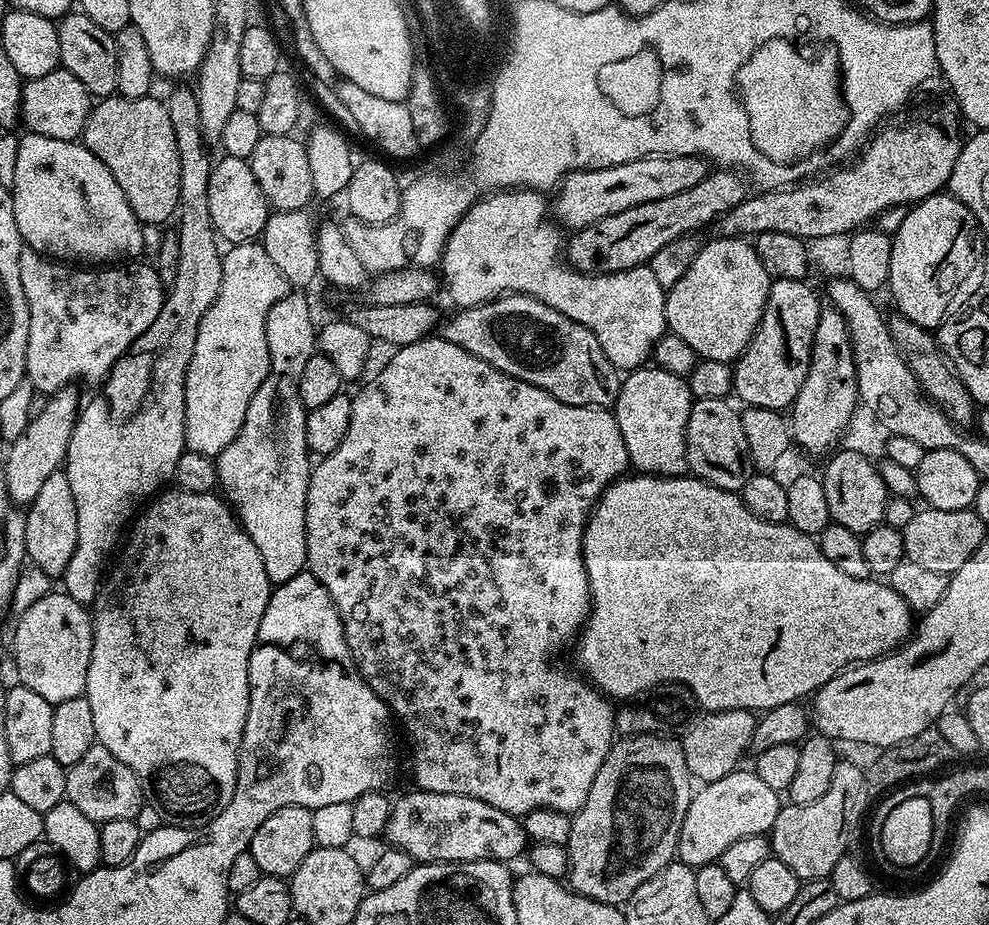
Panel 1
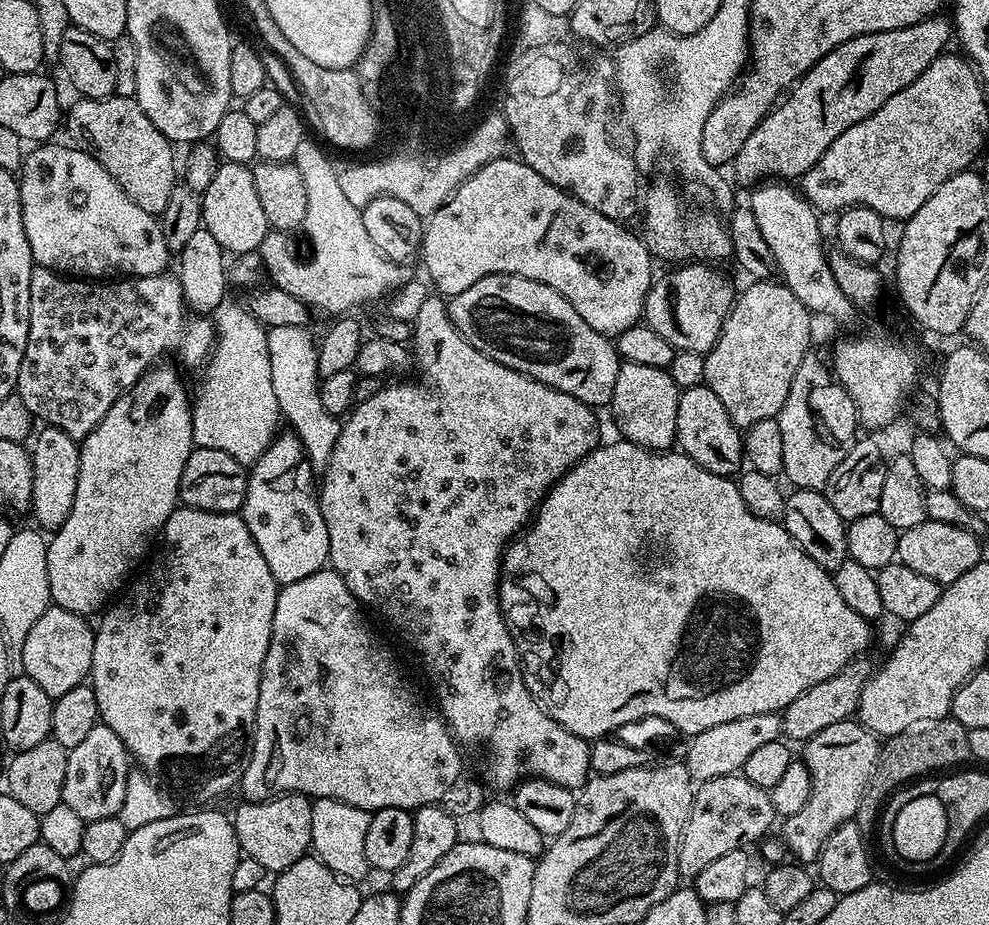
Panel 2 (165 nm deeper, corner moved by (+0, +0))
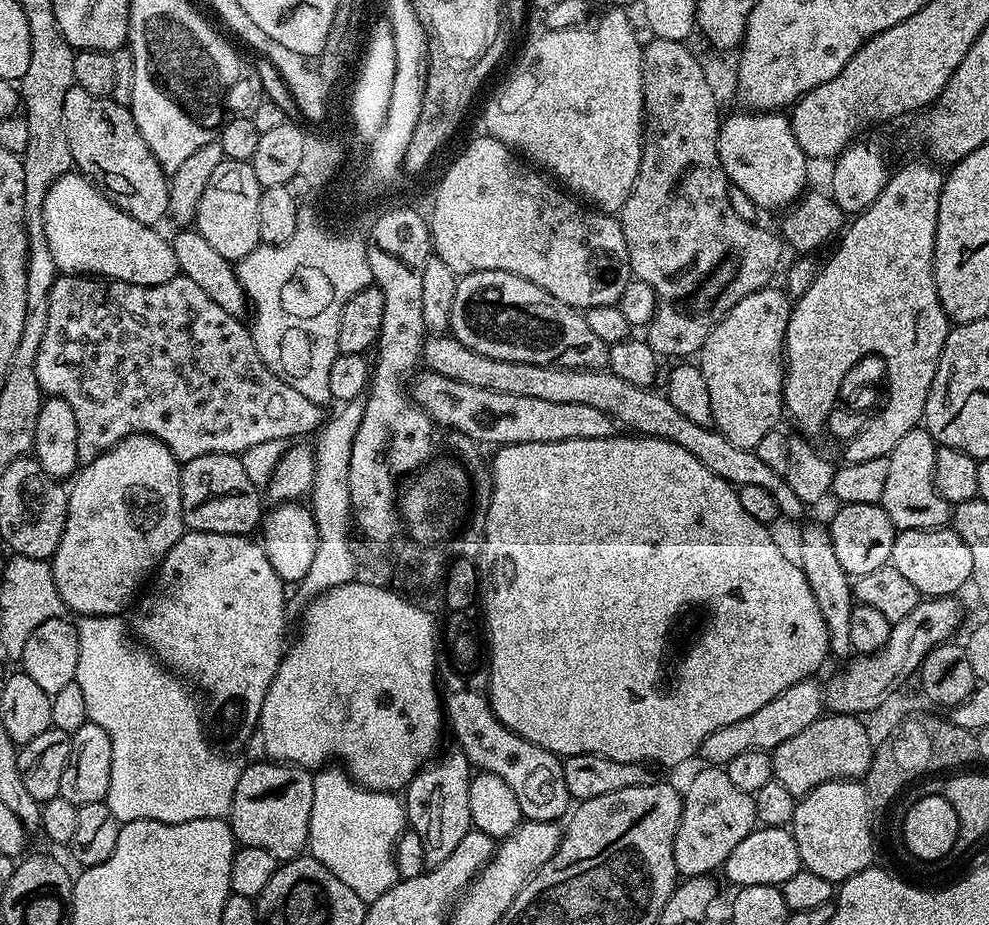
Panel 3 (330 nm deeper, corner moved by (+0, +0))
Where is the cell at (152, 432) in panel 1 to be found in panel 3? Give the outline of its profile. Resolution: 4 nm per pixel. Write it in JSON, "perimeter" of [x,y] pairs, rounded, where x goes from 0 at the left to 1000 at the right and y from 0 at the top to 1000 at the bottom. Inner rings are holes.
{"perimeter":[[[135,470],[128,471],[121,476],[110,489],[105,489],[95,499],[84,503],[76,511],[75,518],[69,528],[69,559],[67,569],[63,573],[63,586],[59,586],[59,595],[52,603],[53,624],[59,634],[59,642],[63,646],[66,658],[70,663],[78,662],[76,665],[81,668],[96,668],[99,666],[115,666],[124,663],[124,657],[133,649],[133,643],[142,636],[142,630],[149,628],[162,613],[166,601],[180,586],[180,582],[186,578],[186,561],[184,560],[184,538],[182,537],[182,507],[183,498],[178,492],[166,481],[159,471]]]}

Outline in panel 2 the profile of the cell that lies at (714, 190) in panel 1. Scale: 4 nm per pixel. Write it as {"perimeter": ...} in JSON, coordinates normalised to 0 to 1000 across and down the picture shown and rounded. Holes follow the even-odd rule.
{"perimeter":[[[947,15],[908,32],[859,41],[851,45],[851,50],[839,54],[839,58],[832,61],[815,81],[801,92],[785,116],[770,128],[770,132],[766,132],[762,145],[754,149],[754,155],[750,157],[750,162],[746,162],[742,174],[743,198],[764,201],[782,192],[793,197],[808,196],[810,190],[817,187],[819,179],[823,179],[823,175],[827,175],[827,171],[831,171],[831,166],[839,162],[839,154],[843,154],[847,145],[855,145],[859,136],[872,132],[872,128],[880,128],[880,123],[884,123],[884,119],[888,119],[892,110],[897,110],[904,106],[904,102],[908,102],[908,97],[920,93],[920,89],[924,89],[924,84],[928,84],[928,80],[932,80],[932,76],[936,76],[936,71],[940,71],[940,67],[944,67],[944,63],[948,63],[958,53],[954,51],[964,39],[964,23],[960,18],[958,22],[954,15]]]}

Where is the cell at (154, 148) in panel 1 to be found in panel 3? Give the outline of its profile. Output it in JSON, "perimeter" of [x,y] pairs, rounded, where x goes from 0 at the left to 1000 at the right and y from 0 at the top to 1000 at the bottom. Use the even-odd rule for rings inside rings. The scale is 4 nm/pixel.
{"perimeter":[[[74,93],[71,97],[67,97],[65,131],[67,149],[71,149],[74,178],[88,190],[111,218],[115,218],[115,223],[131,231],[131,236],[151,244],[161,243],[161,238],[165,239],[170,232],[171,191],[156,171],[152,158],[148,158],[148,149],[144,149],[135,132],[132,116],[115,110],[108,104],[87,102],[87,97]]]}

